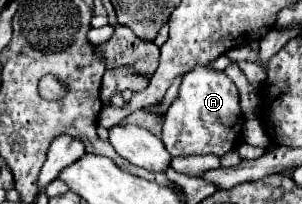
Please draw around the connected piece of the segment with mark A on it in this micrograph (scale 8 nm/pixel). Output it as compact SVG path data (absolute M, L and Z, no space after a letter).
M196 67L182 79L178 97L168 107L162 125L162 143L172 157L182 155L216 155L222 157L236 147L244 115L240 109L237 87L224 71Z

